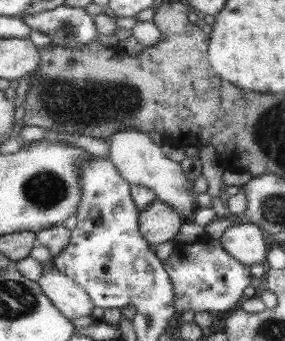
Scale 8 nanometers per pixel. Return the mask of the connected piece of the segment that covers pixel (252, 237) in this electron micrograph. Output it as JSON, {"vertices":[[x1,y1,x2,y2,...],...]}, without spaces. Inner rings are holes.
{"vertices":[[242,221,232,223,223,231,219,242,226,254,234,257,241,264,264,265,266,243,264,243,264,235,257,225]]}

